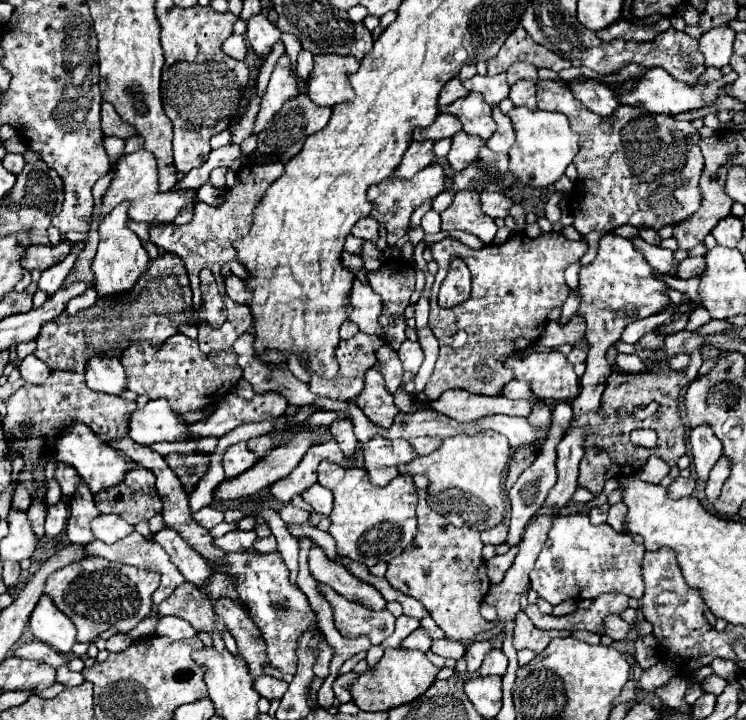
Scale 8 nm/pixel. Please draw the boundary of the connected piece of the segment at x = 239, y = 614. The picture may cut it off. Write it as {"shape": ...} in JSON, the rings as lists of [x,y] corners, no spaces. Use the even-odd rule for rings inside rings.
{"shape":[[[218,599],[214,603],[214,611],[216,611],[216,615],[220,615],[220,619],[224,619],[224,625],[236,639],[238,655],[248,663],[250,673],[254,677],[268,673],[276,679],[282,679],[282,673],[268,663],[266,643],[264,643],[258,627],[248,617],[248,613],[232,599]]]}

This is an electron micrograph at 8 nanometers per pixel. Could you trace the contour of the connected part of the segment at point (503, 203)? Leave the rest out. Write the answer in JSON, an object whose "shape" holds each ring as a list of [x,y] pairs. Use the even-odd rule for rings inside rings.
{"shape":[[[480,193],[480,201],[482,201],[482,211],[492,219],[508,217],[508,211],[512,207],[512,199],[500,193]]]}

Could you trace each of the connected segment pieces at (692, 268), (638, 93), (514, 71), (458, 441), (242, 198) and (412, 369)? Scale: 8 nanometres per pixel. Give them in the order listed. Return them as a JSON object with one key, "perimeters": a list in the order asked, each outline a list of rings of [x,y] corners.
{"perimeters":[[[[688,257],[678,265],[676,277],[678,279],[690,279],[690,277],[698,277],[702,271],[704,271],[704,259],[702,257],[694,257],[694,259]]],[[[652,67],[652,69],[646,69],[640,77],[638,77],[638,83],[636,87],[632,89],[614,89],[616,91],[616,97],[620,99],[620,105],[636,105],[636,107],[644,107],[646,111],[650,113],[668,113],[668,115],[678,115],[682,111],[690,111],[690,109],[698,109],[698,107],[704,107],[704,101],[702,101],[702,93],[704,89],[708,87],[710,81],[714,79],[720,79],[722,73],[714,67],[708,67],[708,71],[700,77],[700,83],[690,87],[682,81],[676,81],[668,71],[664,71],[662,67]]],[[[514,63],[508,67],[508,83],[514,85],[518,79],[538,79],[538,69],[532,67],[532,63]]],[[[484,431],[474,437],[458,435],[452,439],[444,439],[436,451],[432,451],[426,457],[416,457],[406,465],[400,465],[400,471],[402,473],[408,471],[410,475],[420,473],[420,475],[428,477],[428,505],[432,507],[432,511],[446,517],[454,527],[472,527],[478,531],[486,531],[486,529],[492,529],[498,523],[502,523],[504,513],[506,513],[502,483],[504,483],[510,455],[512,455],[512,451],[510,451],[508,439],[504,435],[500,435],[496,431]]],[[[274,161],[270,165],[246,165],[238,171],[236,185],[226,191],[226,203],[222,207],[210,207],[206,203],[196,205],[194,221],[188,225],[164,225],[164,227],[152,227],[150,231],[150,241],[156,247],[162,247],[164,251],[176,253],[184,259],[188,277],[190,277],[190,287],[194,291],[194,305],[200,305],[200,289],[198,289],[198,273],[200,269],[210,269],[216,277],[218,289],[224,291],[224,279],[220,277],[220,265],[228,263],[230,259],[236,257],[236,251],[232,243],[236,239],[242,239],[244,233],[250,231],[252,225],[252,211],[260,203],[262,195],[266,189],[284,173],[284,165],[280,161]]],[[[404,341],[402,347],[398,349],[398,357],[404,365],[404,383],[408,383],[410,379],[414,379],[414,375],[418,373],[422,361],[424,361],[424,355],[422,355],[422,349],[418,343],[412,343],[412,341]]]]}

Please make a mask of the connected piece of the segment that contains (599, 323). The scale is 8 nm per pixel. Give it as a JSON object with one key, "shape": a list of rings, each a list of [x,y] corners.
{"shape":[[[606,233],[600,239],[596,259],[580,269],[580,283],[576,293],[580,295],[582,303],[578,307],[578,317],[586,321],[586,339],[590,343],[590,351],[586,359],[586,373],[580,379],[580,395],[572,401],[576,417],[600,409],[600,397],[604,393],[606,379],[612,373],[606,361],[606,349],[620,339],[624,327],[632,321],[660,313],[670,303],[668,295],[664,293],[666,285],[654,279],[650,271],[652,267],[646,263],[642,253],[634,249],[634,243],[614,233]]]}

